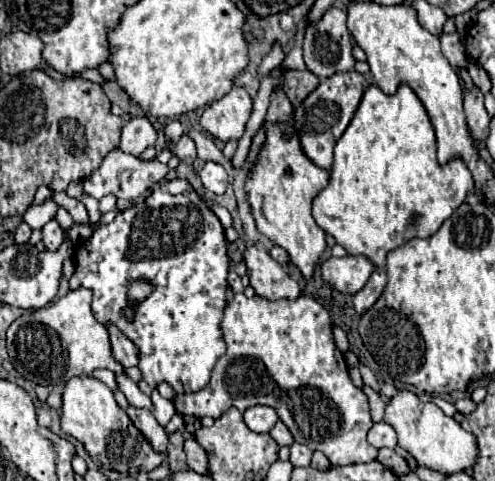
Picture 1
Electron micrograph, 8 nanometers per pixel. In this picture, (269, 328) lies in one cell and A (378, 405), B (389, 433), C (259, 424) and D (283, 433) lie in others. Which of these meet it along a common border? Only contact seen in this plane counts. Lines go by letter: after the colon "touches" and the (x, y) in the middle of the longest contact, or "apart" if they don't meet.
A: touches (368, 405)
B: touches (368, 441)
C: touches (265, 405)
D: touches (288, 429)

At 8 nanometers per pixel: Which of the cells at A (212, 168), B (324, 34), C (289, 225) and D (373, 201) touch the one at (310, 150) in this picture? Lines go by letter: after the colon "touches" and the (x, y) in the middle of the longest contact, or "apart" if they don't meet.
A: apart
B: touches (336, 72)
C: touches (304, 152)
D: touches (348, 124)

